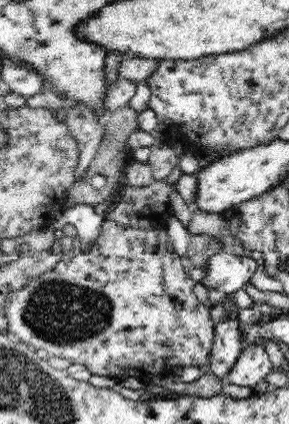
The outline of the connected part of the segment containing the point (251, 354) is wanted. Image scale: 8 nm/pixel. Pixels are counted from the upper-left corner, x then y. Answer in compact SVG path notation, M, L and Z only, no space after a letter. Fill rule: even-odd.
M264 344L248 345L239 355L233 371L227 378L230 383L251 388L259 381L266 380L270 367L269 353Z

